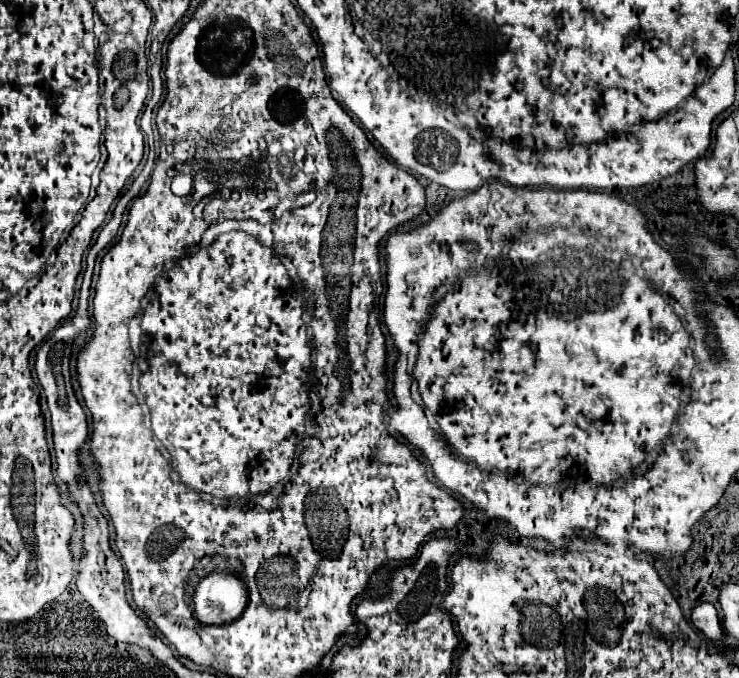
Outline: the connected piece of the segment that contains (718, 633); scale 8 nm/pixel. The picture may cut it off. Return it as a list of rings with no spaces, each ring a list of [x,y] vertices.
[[[703,602],[701,606],[695,606],[691,612],[691,622],[709,638],[723,638],[723,628],[717,618],[717,610],[713,604]]]

